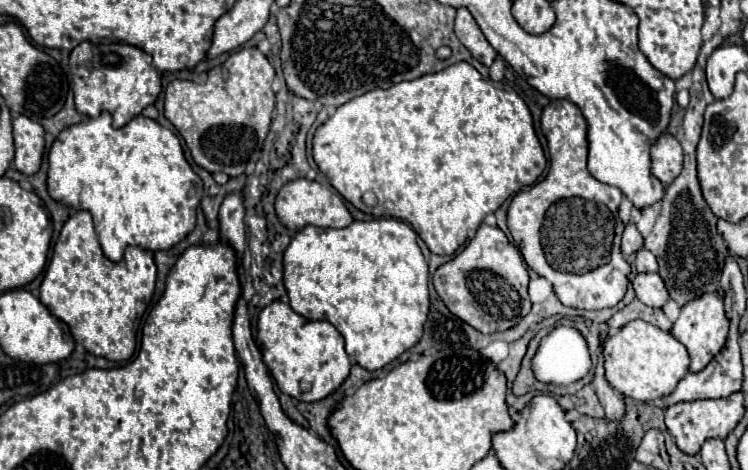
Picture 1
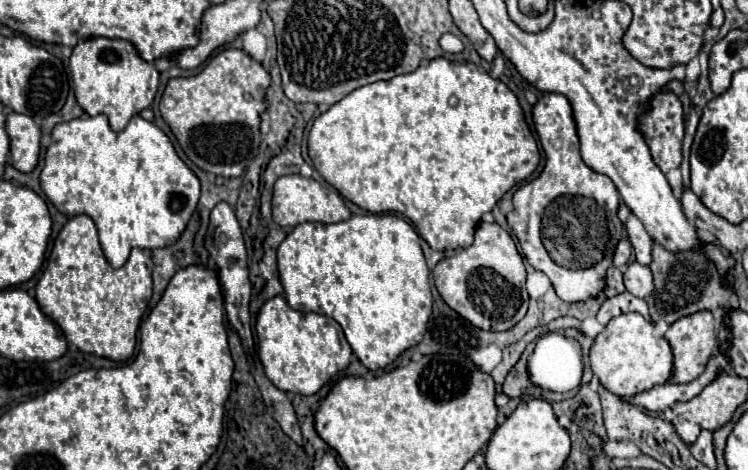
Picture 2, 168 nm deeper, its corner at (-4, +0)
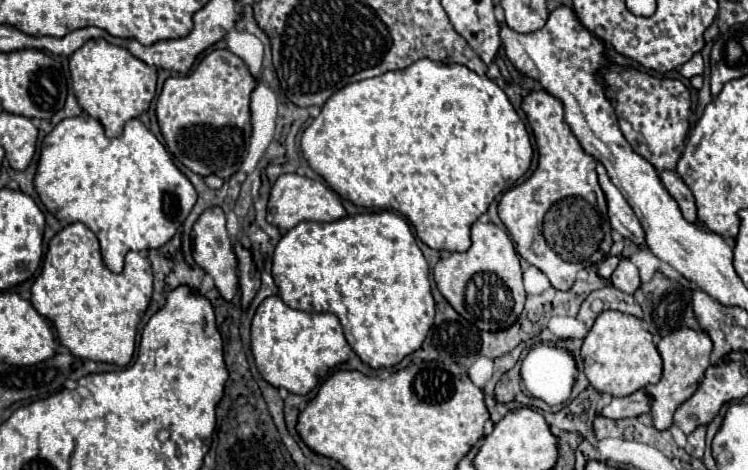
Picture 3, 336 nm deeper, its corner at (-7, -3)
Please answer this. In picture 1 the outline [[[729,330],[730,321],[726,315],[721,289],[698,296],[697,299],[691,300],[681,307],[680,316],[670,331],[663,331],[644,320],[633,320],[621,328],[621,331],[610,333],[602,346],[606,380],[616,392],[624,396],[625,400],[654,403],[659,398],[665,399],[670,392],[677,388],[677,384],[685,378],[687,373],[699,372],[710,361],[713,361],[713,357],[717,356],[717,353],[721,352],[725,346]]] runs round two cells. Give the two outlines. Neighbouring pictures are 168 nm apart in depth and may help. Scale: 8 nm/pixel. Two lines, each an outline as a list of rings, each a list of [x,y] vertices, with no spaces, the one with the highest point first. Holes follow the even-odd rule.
[[[721,289],[691,300],[681,307],[677,321],[671,327],[671,334],[687,349],[690,358],[689,371],[699,372],[705,368],[725,346],[730,330],[729,317],[726,315],[725,302]]]
[[[640,319],[609,334],[602,346],[602,358],[606,380],[625,400],[654,403],[659,398],[665,399],[690,372],[687,349],[671,331],[663,331]]]

